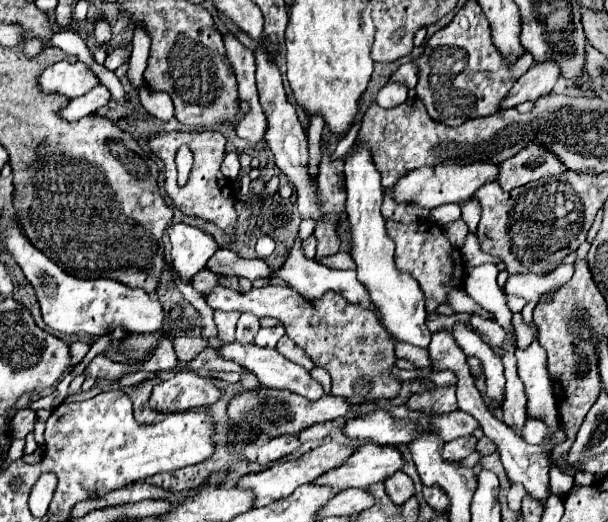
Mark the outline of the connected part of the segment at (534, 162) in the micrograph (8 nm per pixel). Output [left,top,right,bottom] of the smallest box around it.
[498,144,568,190]

